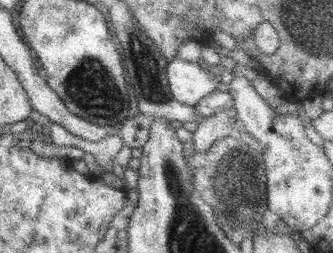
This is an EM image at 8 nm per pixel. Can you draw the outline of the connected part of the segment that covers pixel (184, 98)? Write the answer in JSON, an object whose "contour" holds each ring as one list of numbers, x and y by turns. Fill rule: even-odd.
{"contour":[[178,58,167,61,165,78,172,99,190,107,216,90,219,83,216,76,202,69,196,62,186,62]]}

